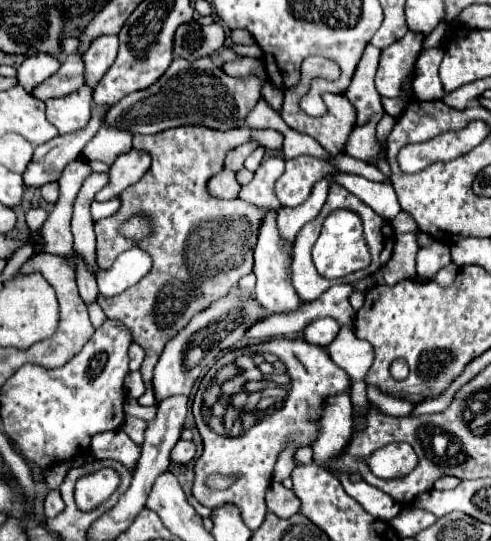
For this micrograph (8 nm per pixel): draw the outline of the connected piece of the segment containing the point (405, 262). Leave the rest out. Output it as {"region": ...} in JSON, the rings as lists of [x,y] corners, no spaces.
{"region":[[[399,234],[395,240],[395,248],[391,254],[391,262],[387,262],[387,266],[383,266],[383,270],[377,270],[373,274],[373,280],[377,284],[387,284],[387,286],[395,286],[397,282],[405,280],[405,278],[413,278],[415,276],[415,254],[419,250],[417,244],[417,234]]]}

